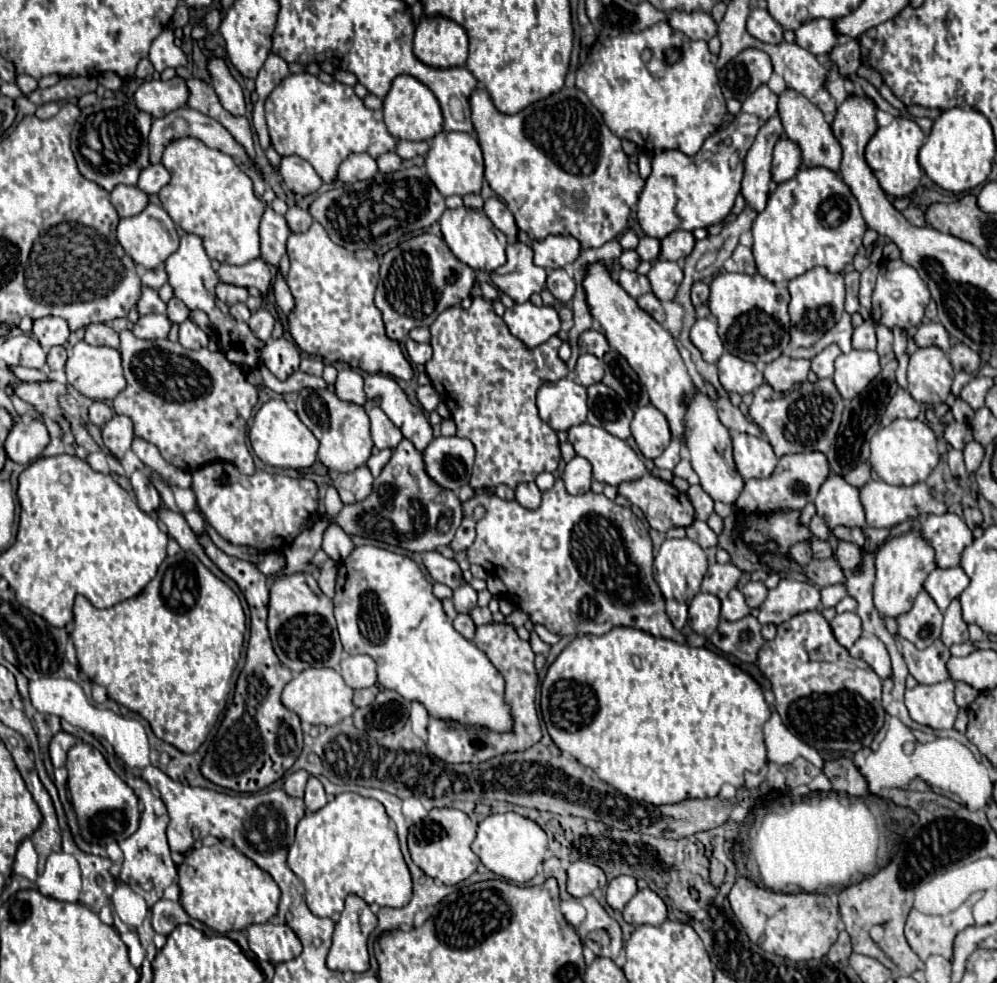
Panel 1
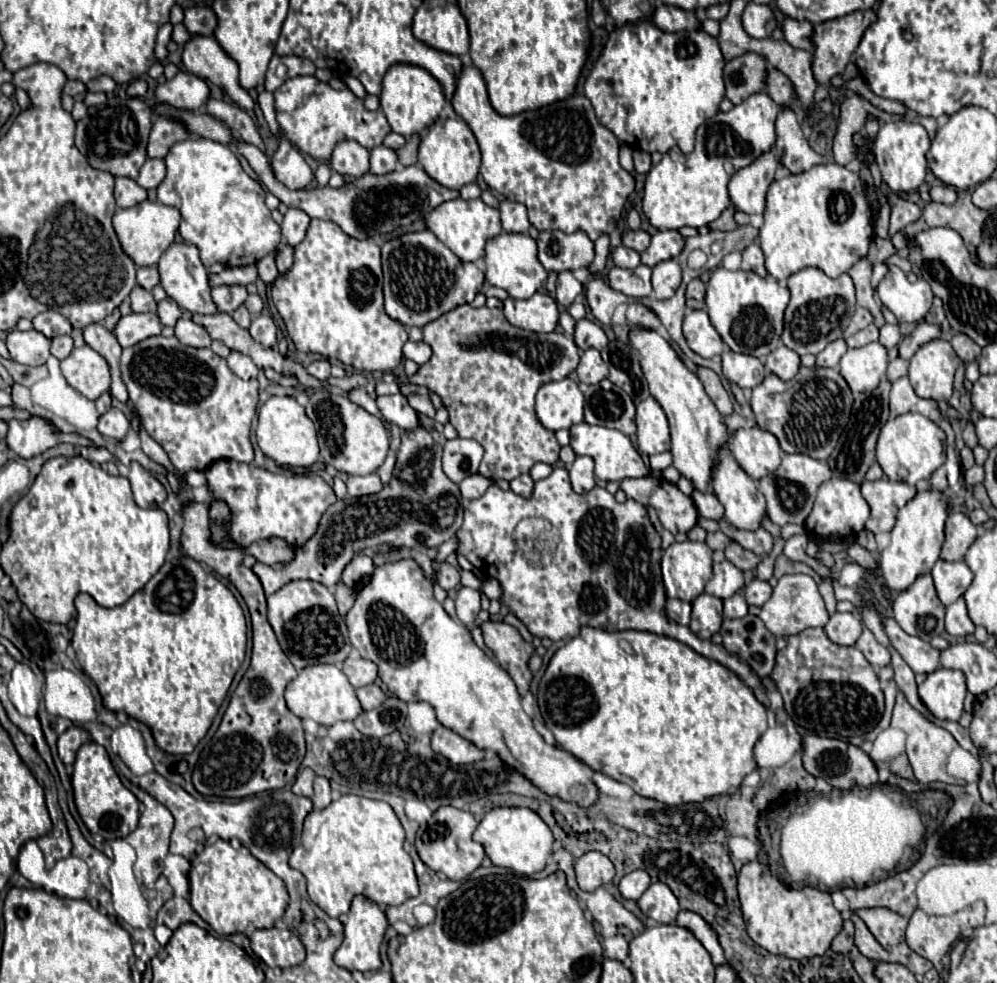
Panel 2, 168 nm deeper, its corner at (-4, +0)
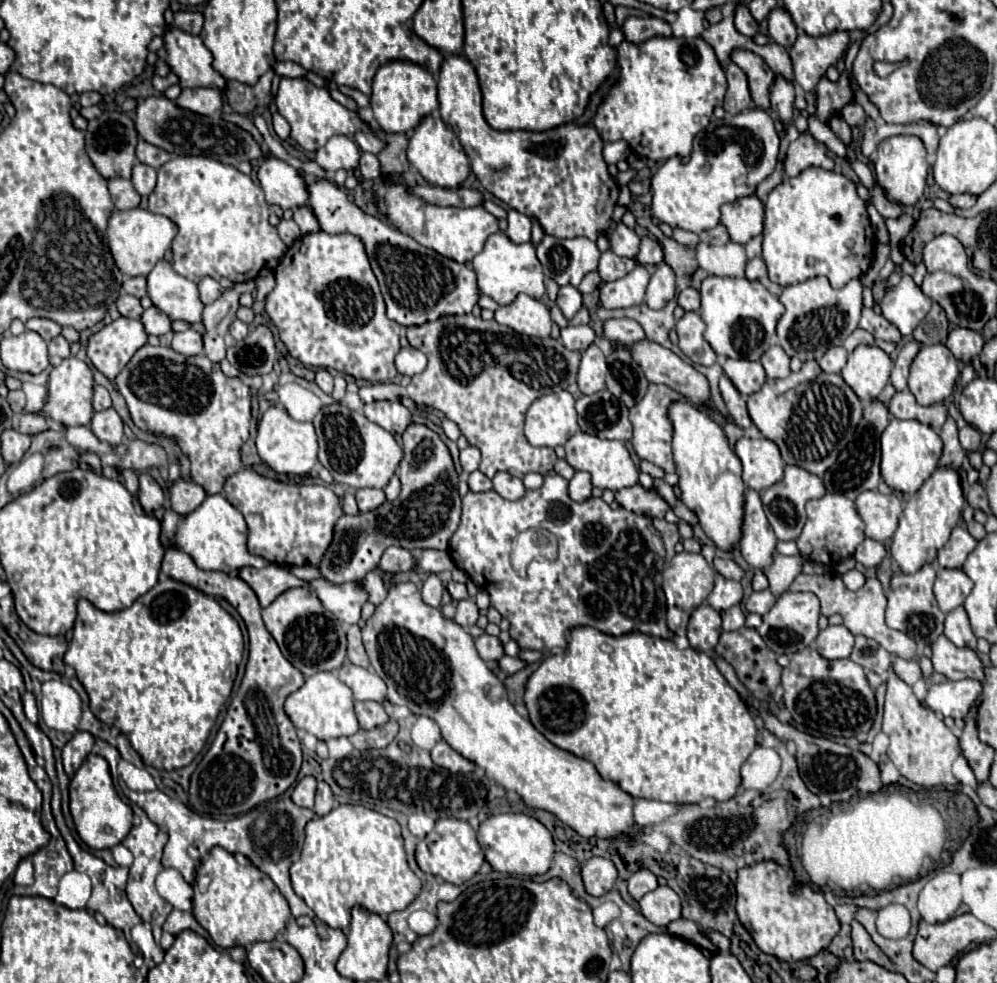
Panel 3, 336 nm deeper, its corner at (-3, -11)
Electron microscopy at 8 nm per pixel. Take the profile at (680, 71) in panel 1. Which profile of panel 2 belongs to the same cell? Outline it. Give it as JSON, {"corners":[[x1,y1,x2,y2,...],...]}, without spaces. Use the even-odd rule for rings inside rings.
{"corners":[[639,21,635,25,615,29,609,35,599,59,585,79,585,95,593,103,601,123,609,127,621,143,633,149,643,149,647,153,665,153,675,145,683,153,691,153,697,127,705,119,719,113,719,103,725,97,723,65,725,61,719,43,703,29,691,33,667,33,657,29,657,25,651,21]]}

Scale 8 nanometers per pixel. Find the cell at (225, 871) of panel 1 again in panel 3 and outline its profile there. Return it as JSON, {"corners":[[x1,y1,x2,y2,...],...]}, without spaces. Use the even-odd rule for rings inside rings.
{"corners":[[220,846,212,848,208,860,201,864,193,884,193,892,192,914,200,922,200,926,204,930,208,930,208,934,214,940,214,944,220,946,220,948,248,946,248,944,262,942,262,940,270,942,270,940,274,940,284,930,284,926,286,926,286,922,290,918,290,906,288,906,286,898,280,894,280,890,276,888,276,884,270,880,270,876,260,872,250,862,238,864,235,855,226,852]]}

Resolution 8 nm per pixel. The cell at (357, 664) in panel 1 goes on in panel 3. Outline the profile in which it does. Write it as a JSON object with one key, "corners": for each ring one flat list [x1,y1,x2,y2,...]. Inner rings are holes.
{"corners":[[350,662,342,664,338,668,338,678,354,692,356,700,376,700,382,702,386,696,386,684,380,676,376,676,376,672,368,670,368,668,360,668,354,666]]}

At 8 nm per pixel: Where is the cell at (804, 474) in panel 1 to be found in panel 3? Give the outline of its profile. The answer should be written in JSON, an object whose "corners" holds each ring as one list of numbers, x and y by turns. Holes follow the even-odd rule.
{"corners":[[786,466,784,478,780,482,776,482,774,486,766,488,764,494,760,492,766,518,774,530,776,538,778,540,796,540,806,524,806,508,804,508,806,502,810,498,820,498,824,494,826,494,826,490,824,490,824,484,818,476,806,472,804,468,798,468,798,466]]}

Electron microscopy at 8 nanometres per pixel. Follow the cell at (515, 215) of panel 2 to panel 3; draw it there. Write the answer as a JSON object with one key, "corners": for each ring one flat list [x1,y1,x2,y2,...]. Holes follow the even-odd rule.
{"corners":[[510,210,508,212,508,230,506,230,508,238,514,244,524,244,530,242,530,234,532,234,532,222,526,214]]}

